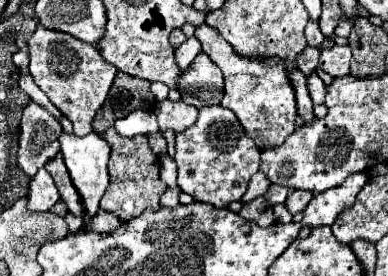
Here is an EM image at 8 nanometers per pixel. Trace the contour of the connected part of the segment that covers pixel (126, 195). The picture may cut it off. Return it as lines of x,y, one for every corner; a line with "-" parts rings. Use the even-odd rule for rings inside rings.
108,129
106,133
102,133
102,137
110,143
112,155
110,155
110,163
108,163
110,185
100,201
100,209
116,215
122,221
134,219
134,217
142,215
146,209
158,211
160,209
158,201
160,201
160,195
166,191
166,185
158,177
158,167
160,167
158,157
146,145
146,137
136,135
136,137
128,139
128,137
120,137
114,129

